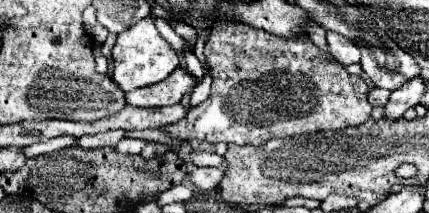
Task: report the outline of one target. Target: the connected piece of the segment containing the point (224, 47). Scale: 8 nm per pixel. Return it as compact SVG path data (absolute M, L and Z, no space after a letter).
M216 21L204 47L210 75L214 79L210 97L198 107L190 107L188 115L166 129L172 129L180 139L196 139L206 143L236 143L264 145L274 137L298 137L316 131L340 131L362 125L372 111L368 103L368 85L362 77L350 75L344 65L328 59L306 33L294 37L278 37L262 29L254 29L234 21Z

